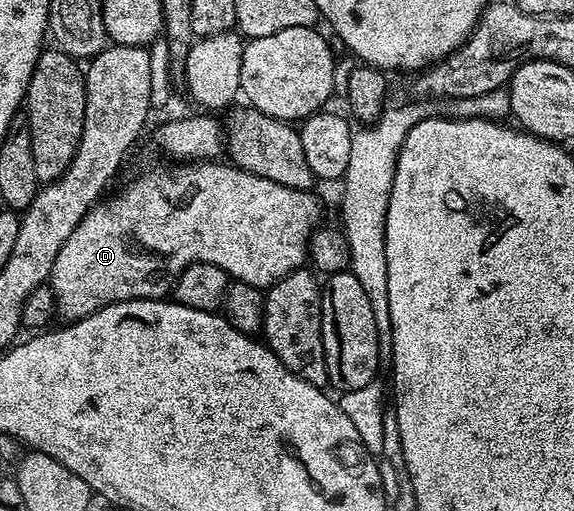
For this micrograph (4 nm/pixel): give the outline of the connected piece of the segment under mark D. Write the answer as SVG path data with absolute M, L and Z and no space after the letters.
M221 160L190 162L188 164L173 164L170 166L173 166L170 170L149 170L146 174L141 174L138 178L131 179L118 194L110 193L104 200L92 206L87 212L87 216L83 216L83 220L79 220L75 232L71 232L71 236L67 236L63 248L59 248L59 256L55 256L55 264L51 268L48 280L48 285L52 286L53 295L57 301L57 314L60 317L65 317L62 319L76 320L85 318L89 314L103 309L105 306L110 306L116 302L126 302L132 298L164 299L172 291L173 283L176 282L178 276L188 266L196 262L215 264L220 270L225 271L230 279L243 284L251 284L258 288L274 286L283 276L300 270L306 265L309 236L322 221L321 202L316 198L316 193L313 190L283 188L283 184L275 184L275 180L263 180L263 176L255 176L251 172L241 170L238 166L226 164Z

